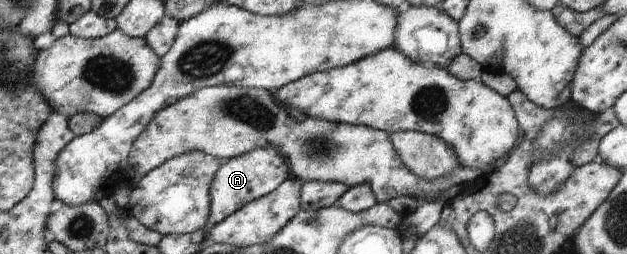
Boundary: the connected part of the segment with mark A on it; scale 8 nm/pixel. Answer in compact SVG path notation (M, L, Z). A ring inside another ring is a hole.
M263 147L263 149L254 149L245 155L239 157L222 160L217 175L211 183L210 189L210 213L204 230L219 225L223 219L227 219L229 215L233 215L235 211L239 211L240 207L255 201L257 198L263 197L271 193L281 182L291 177L289 173L288 161L279 153L276 147Z

